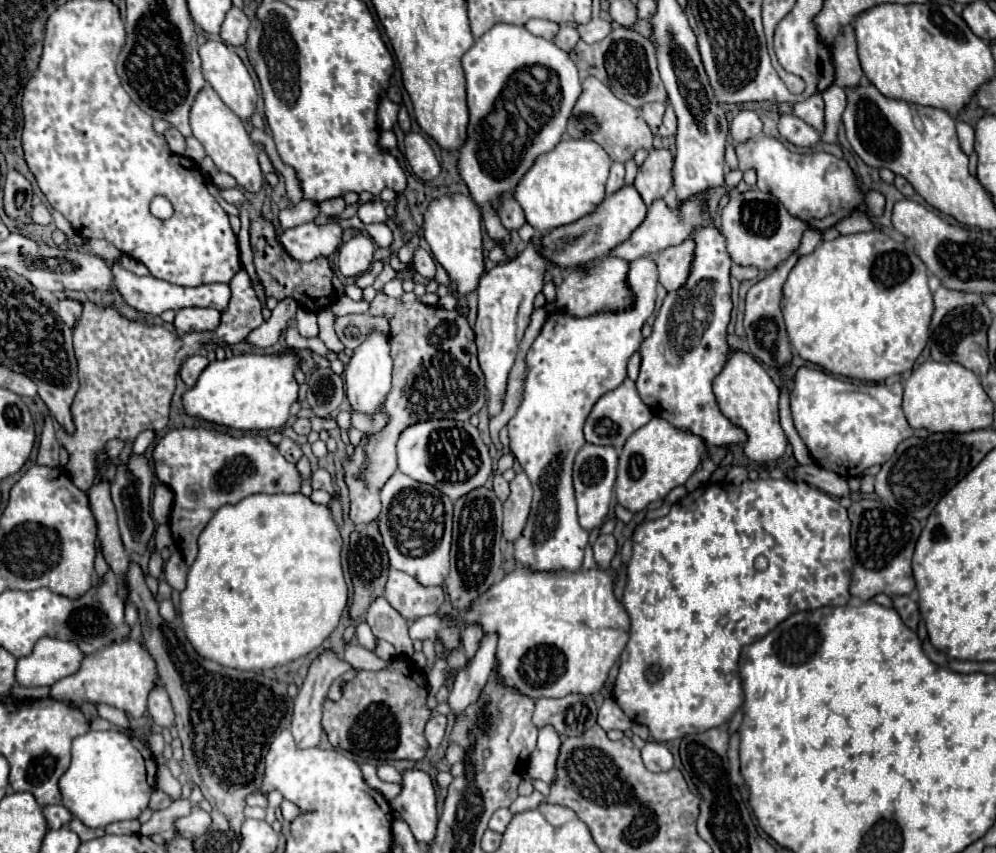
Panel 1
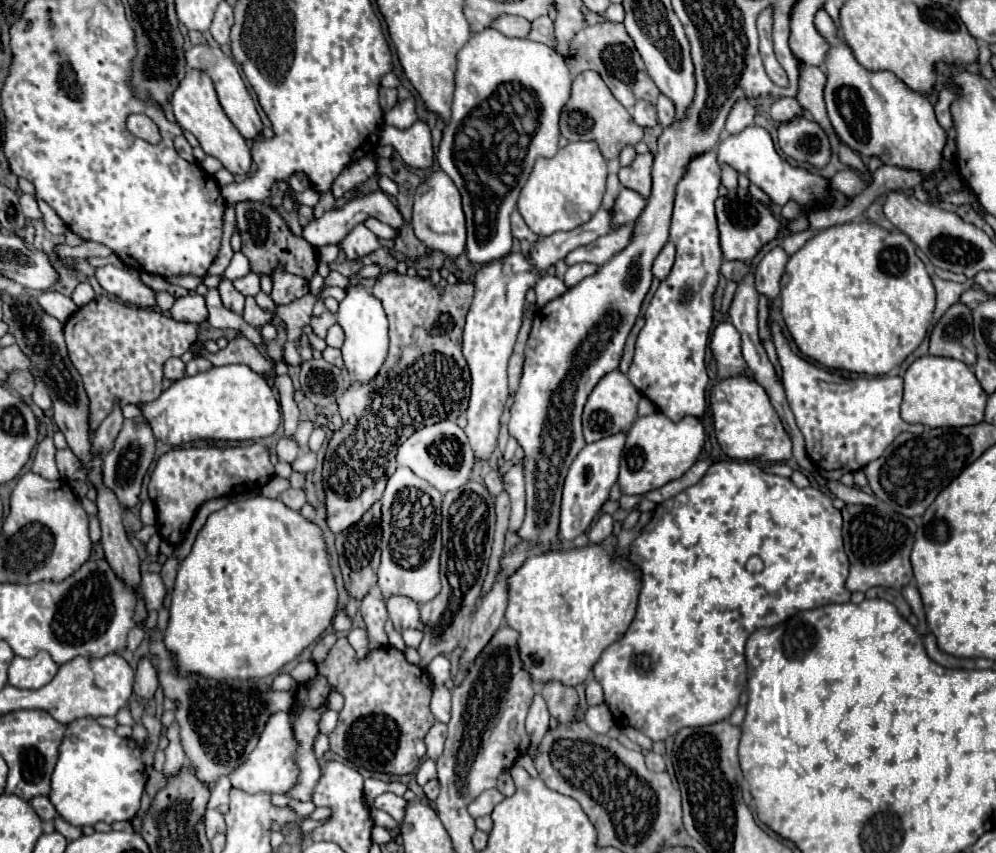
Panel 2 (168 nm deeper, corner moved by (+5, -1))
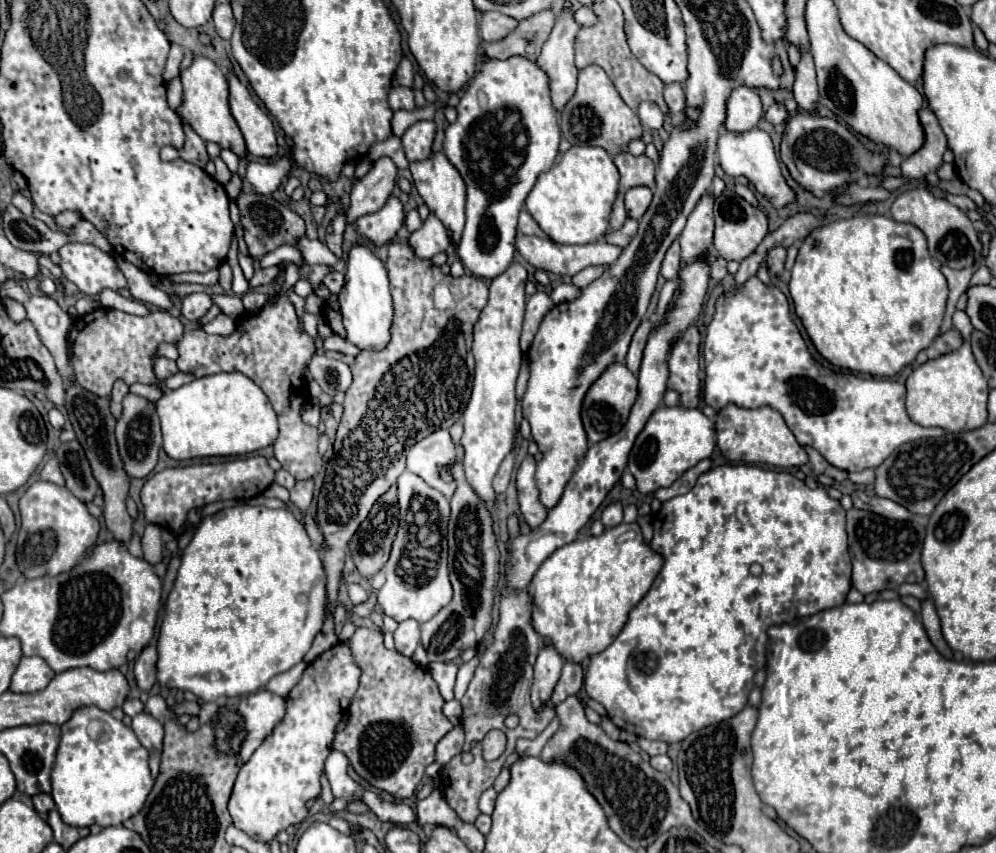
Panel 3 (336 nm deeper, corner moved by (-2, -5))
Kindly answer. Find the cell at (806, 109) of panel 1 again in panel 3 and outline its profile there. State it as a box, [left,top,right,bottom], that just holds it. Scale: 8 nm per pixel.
[765,102,787,124]

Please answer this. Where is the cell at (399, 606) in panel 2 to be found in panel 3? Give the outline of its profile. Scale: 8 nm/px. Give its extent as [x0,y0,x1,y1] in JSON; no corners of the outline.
[393,620,421,658]

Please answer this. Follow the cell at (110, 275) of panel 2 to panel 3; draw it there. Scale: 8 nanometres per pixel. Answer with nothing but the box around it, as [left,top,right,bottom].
[61,244,127,294]

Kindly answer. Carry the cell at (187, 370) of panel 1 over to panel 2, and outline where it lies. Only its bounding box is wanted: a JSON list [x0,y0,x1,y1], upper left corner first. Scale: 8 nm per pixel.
[164,358,184,380]

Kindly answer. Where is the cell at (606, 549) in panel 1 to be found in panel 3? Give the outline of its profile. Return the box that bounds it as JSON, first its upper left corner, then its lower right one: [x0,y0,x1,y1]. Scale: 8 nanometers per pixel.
[601,502,623,528]

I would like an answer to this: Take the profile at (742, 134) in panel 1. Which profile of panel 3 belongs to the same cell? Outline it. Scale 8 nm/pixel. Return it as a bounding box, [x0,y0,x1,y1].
[725,86,761,132]

